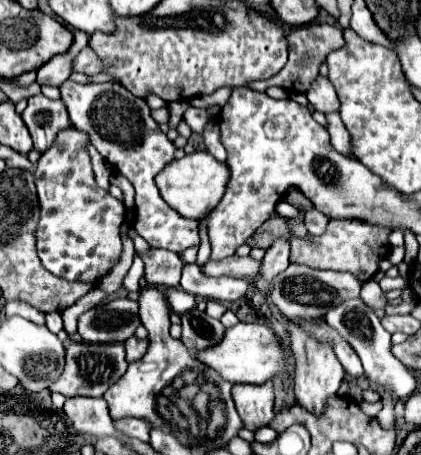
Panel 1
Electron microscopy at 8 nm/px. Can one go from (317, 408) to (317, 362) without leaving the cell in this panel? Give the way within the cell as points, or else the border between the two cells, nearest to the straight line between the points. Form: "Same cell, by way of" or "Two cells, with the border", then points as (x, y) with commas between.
Same cell, by way of (316, 391)

